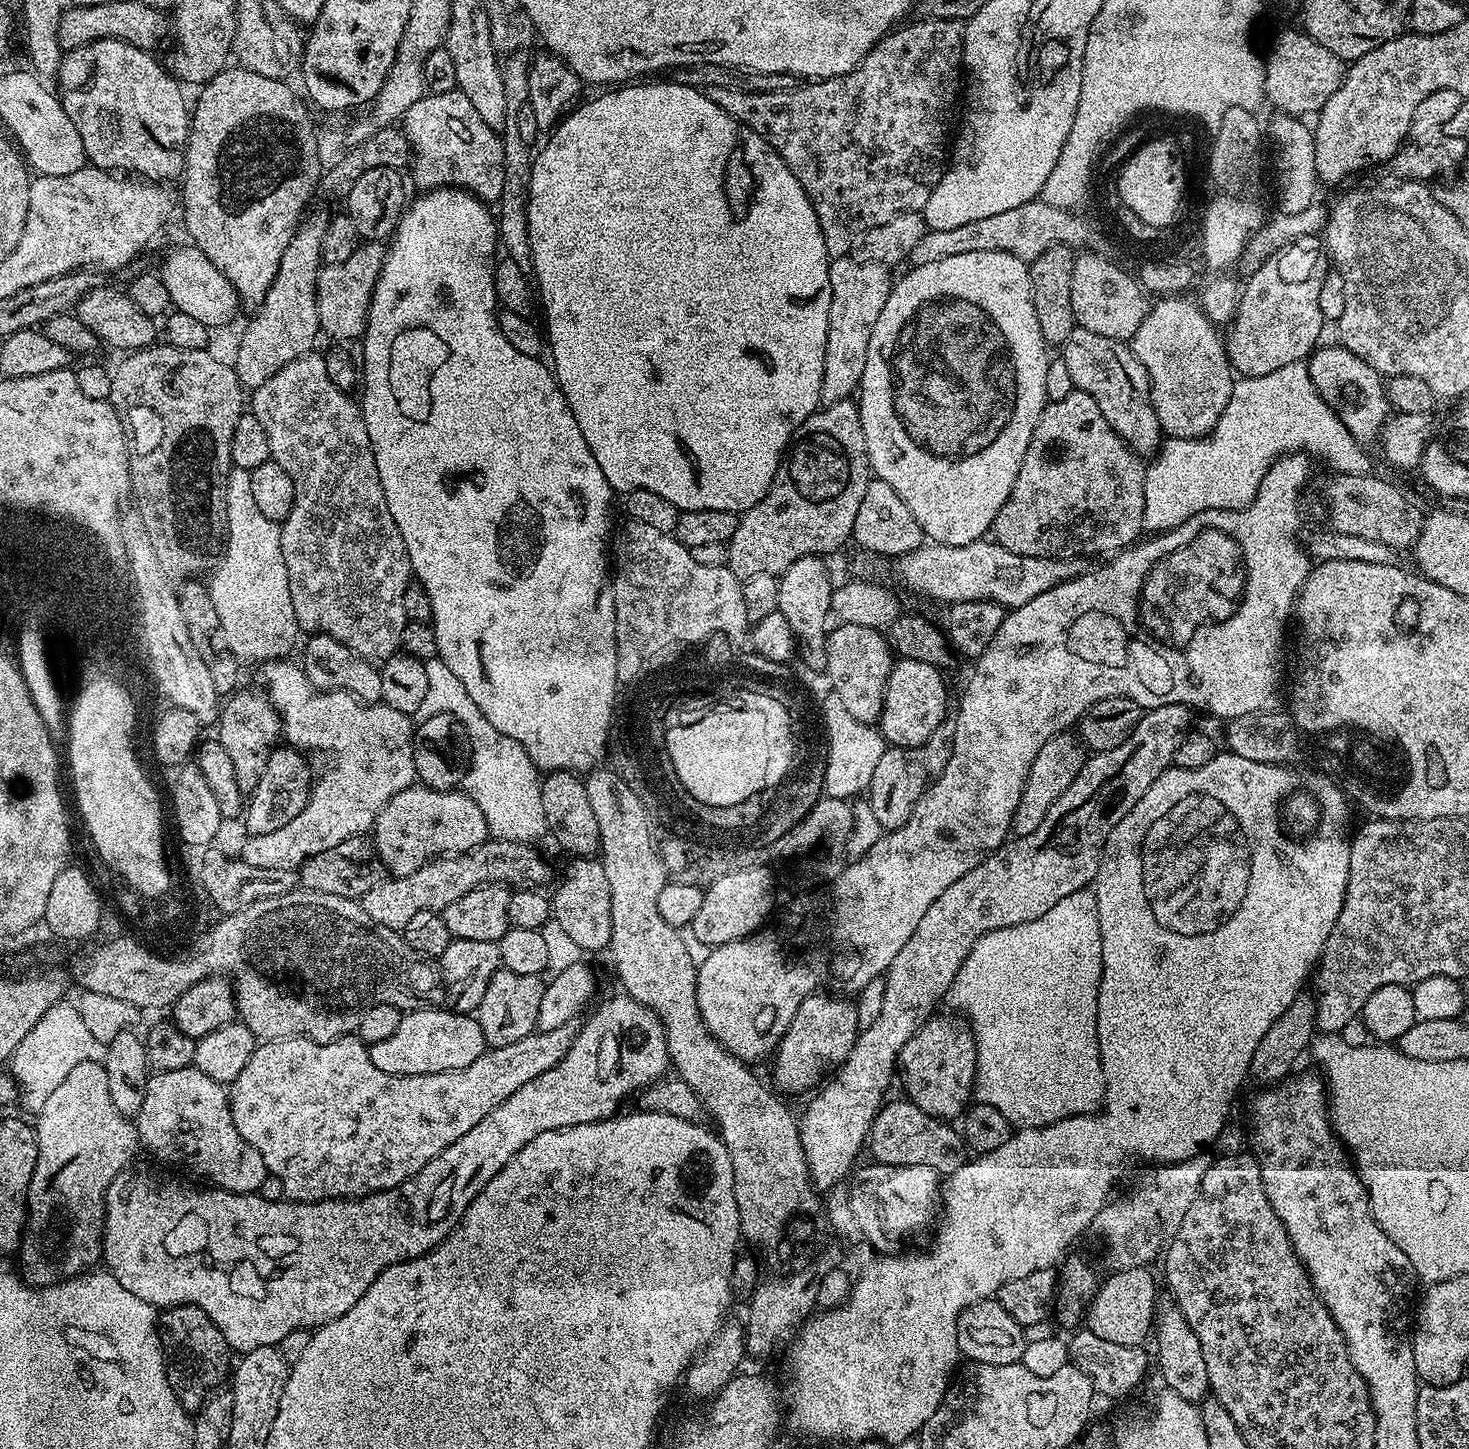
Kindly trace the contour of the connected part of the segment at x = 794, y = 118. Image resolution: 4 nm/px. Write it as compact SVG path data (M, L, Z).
M916 18L913 24L905 23L881 38L868 52L863 62L844 76L835 76L829 80L816 80L803 86L791 88L788 92L743 92L729 88L710 88L706 95L710 102L722 106L726 114L730 114L740 124L745 124L750 131L758 134L773 148L776 153L790 166L794 178L802 182L802 190L812 199L814 210L818 214L818 222L822 230L822 238L826 242L829 257L847 256L850 242L862 234L862 230L874 230L874 226L882 226L882 222L890 222L903 212L923 213L926 201L930 194L934 194L934 186L944 176L946 161L950 156L950 136L948 140L948 127L952 124L952 111L956 108L956 99L962 96L962 65L964 62L964 26L963 20L929 20Z

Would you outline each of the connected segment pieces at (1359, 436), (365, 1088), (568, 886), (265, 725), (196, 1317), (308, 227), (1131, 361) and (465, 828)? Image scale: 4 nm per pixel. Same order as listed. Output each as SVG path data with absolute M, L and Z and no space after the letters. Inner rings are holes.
M1317 347L1312 355L1307 357L1308 373L1318 390L1320 397L1338 414L1340 421L1350 430L1350 434L1361 446L1367 445L1367 440L1375 441L1380 435L1380 429L1390 415L1390 405L1384 393L1385 381L1380 373L1374 371L1358 354L1348 348Z
M571 1027L549 1032L537 1030L526 1038L518 1038L518 1042L510 1042L510 1046L488 1048L462 1070L413 1076L378 1070L370 1062L369 1045L355 1034L339 1036L329 1044L319 1044L305 1036L266 1040L257 1043L250 1062L246 1062L242 1074L228 1088L230 1114L234 1114L238 1134L262 1154L269 1173L282 1178L285 1197L293 1202L343 1200L388 1192L418 1174L426 1162L438 1158L462 1134L474 1130L490 1110L502 1106L526 1082L558 1066L570 1050L573 1035Z
M576 858L571 863L564 872L565 880L551 889L551 919L562 926L563 931L573 938L575 945L584 954L600 952L603 948L605 951L612 942L610 882L606 882L606 870L596 858Z
M236 690L223 701L214 731L226 754L230 754L240 791L251 794L254 786L258 786L258 778L262 778L262 770L266 770L266 762L282 736L280 714L275 704L263 691Z
M193 1304L163 1309L158 1316L158 1331L170 1390L174 1390L180 1405L189 1414L194 1414L223 1385L220 1383L229 1379L230 1349L226 1338L222 1338L222 1330L210 1322L208 1315Z
M325 215L316 216L313 220L305 219L301 223L296 236L290 238L290 246L286 246L286 254L282 254L282 262L278 262L278 274L274 274L274 282L270 290L266 290L266 298L253 311L256 313L252 321L243 325L235 370L245 389L254 390L262 386L268 378L274 378L282 366L311 353L312 343L316 336L321 335L316 283L324 259L322 240L328 221L329 217Z
M1078 326L1062 345L1062 358L1070 369L1073 389L1090 394L1114 431L1142 458L1151 457L1162 443L1162 429L1149 396L1148 374L1131 347Z
M416 782L394 794L394 798L382 806L370 836L385 869L392 876L405 876L414 874L414 870L430 860L474 850L489 839L490 833L486 818L482 818L482 810L478 810L478 802L474 802L467 792L443 792Z

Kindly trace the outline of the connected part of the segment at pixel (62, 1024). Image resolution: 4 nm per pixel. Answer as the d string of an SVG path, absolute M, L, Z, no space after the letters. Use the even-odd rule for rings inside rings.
M61 1002L50 1006L34 1030L22 1038L10 1061L10 1075L16 1081L19 1107L24 1107L29 1114L40 1112L52 1091L66 1079L70 1070L74 1070L74 1066L82 1062L102 1062L107 1053L108 1045L98 1042L98 1038L90 1034L90 1029L82 1023L82 1014L78 1014L75 1003Z

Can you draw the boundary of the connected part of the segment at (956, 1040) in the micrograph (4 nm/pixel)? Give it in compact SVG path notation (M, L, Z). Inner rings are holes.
M963 1019L926 1021L902 1046L899 1075L904 1075L907 1099L926 1114L952 1122L969 1107L976 1087L976 1037Z

